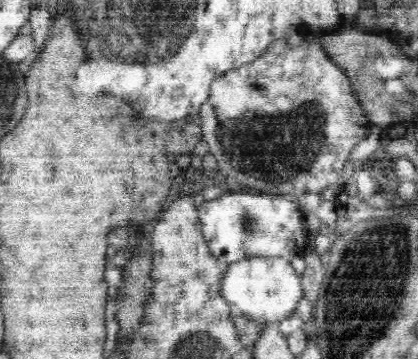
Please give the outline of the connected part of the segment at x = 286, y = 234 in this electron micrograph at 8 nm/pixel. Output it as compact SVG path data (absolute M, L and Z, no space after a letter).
M227 191L217 199L205 200L196 210L209 251L226 267L258 257L284 257L291 261L311 248L305 229L303 233L299 231L299 227L303 227L299 223L301 215L289 195L277 197Z

